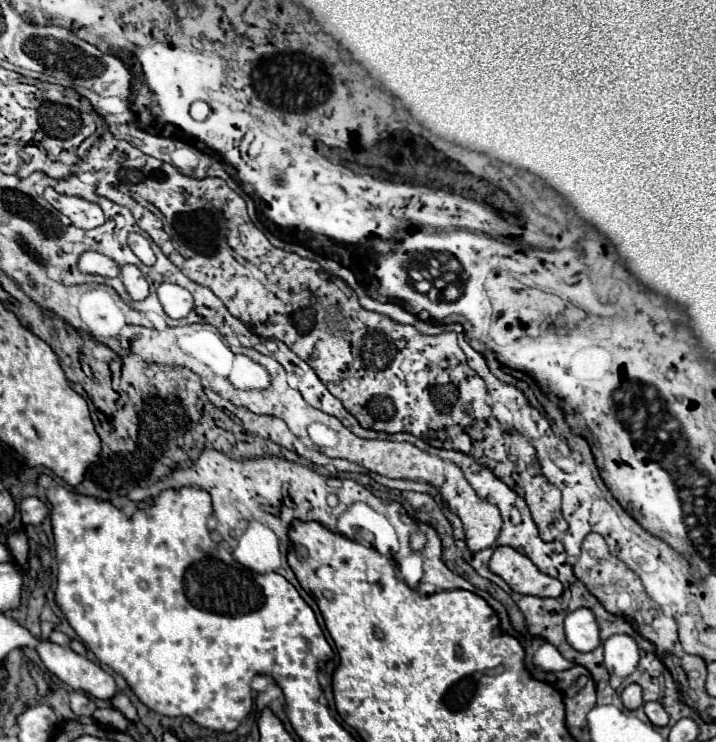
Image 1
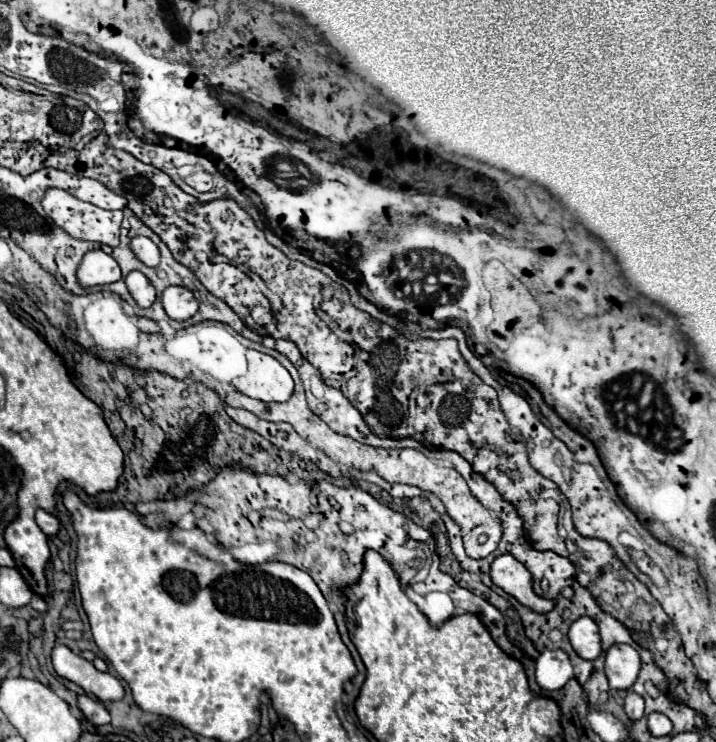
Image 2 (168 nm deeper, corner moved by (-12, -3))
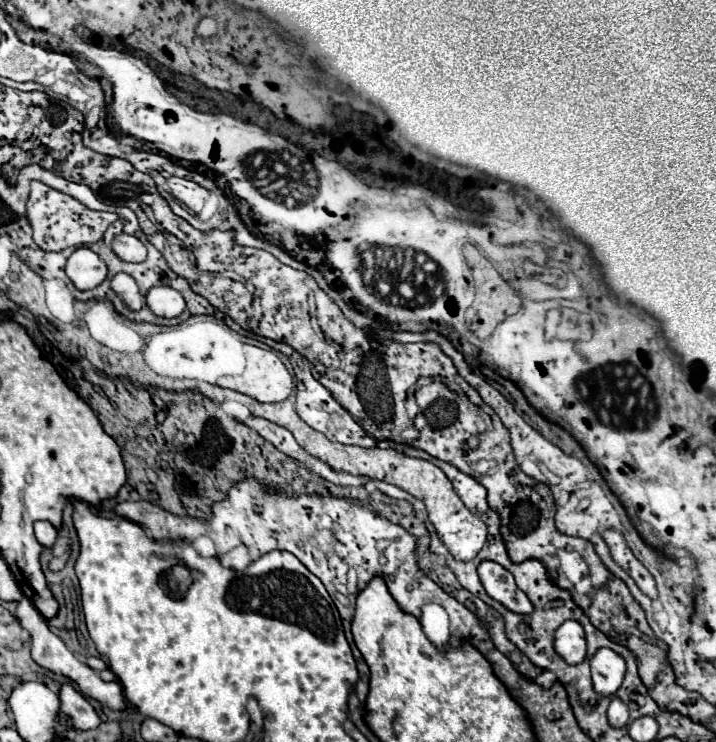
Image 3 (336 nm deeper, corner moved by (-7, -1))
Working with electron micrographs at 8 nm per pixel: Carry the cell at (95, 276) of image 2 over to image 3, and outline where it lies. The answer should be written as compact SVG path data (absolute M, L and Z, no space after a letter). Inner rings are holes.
M77 248L69 256L65 272L77 290L91 290L107 278L105 262L89 248Z

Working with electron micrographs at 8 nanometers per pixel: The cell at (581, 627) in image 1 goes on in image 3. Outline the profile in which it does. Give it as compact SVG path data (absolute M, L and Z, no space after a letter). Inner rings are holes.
M577 620L563 622L555 632L555 650L569 662L579 664L587 656L587 642L583 626Z

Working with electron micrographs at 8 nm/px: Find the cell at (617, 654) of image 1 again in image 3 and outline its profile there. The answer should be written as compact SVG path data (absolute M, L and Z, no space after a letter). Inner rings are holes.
M601 648L591 658L593 688L599 694L615 694L625 678L625 658L611 648Z

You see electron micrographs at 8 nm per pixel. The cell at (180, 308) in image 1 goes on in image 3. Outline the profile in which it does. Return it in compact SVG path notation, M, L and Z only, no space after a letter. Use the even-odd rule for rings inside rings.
M157 286L151 288L145 296L147 306L163 318L175 318L185 310L185 300L179 292L175 292L175 288L171 286Z

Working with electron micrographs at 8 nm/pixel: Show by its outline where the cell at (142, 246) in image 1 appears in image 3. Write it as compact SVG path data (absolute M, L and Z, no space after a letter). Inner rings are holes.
M119 234L115 236L111 246L113 246L113 252L125 262L143 262L147 258L147 248L137 236Z

